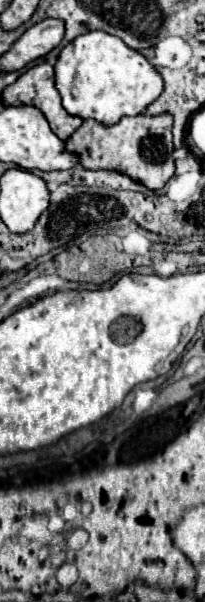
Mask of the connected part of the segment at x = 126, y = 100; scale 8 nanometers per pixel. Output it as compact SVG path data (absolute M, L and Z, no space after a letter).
M86 32L62 48L54 64L54 86L60 92L62 106L68 114L82 120L94 118L104 126L112 126L124 116L142 114L162 94L162 78L154 66L138 50L128 48L120 38L106 32Z

